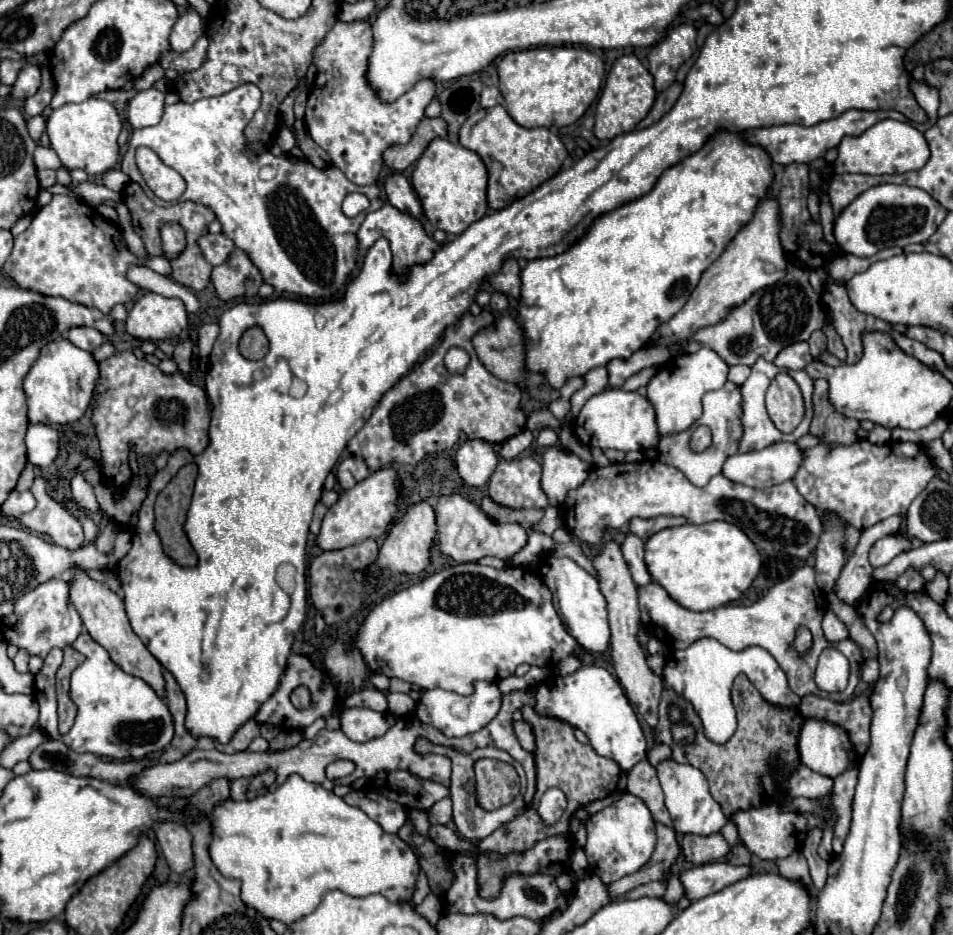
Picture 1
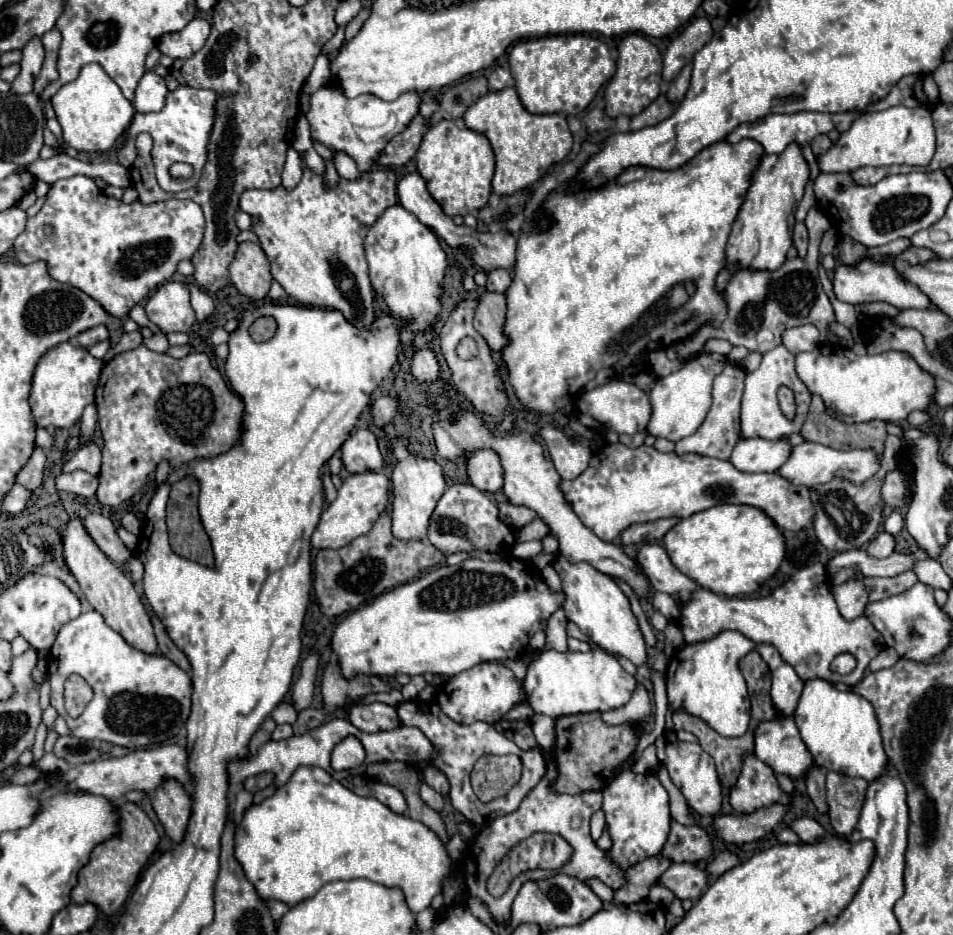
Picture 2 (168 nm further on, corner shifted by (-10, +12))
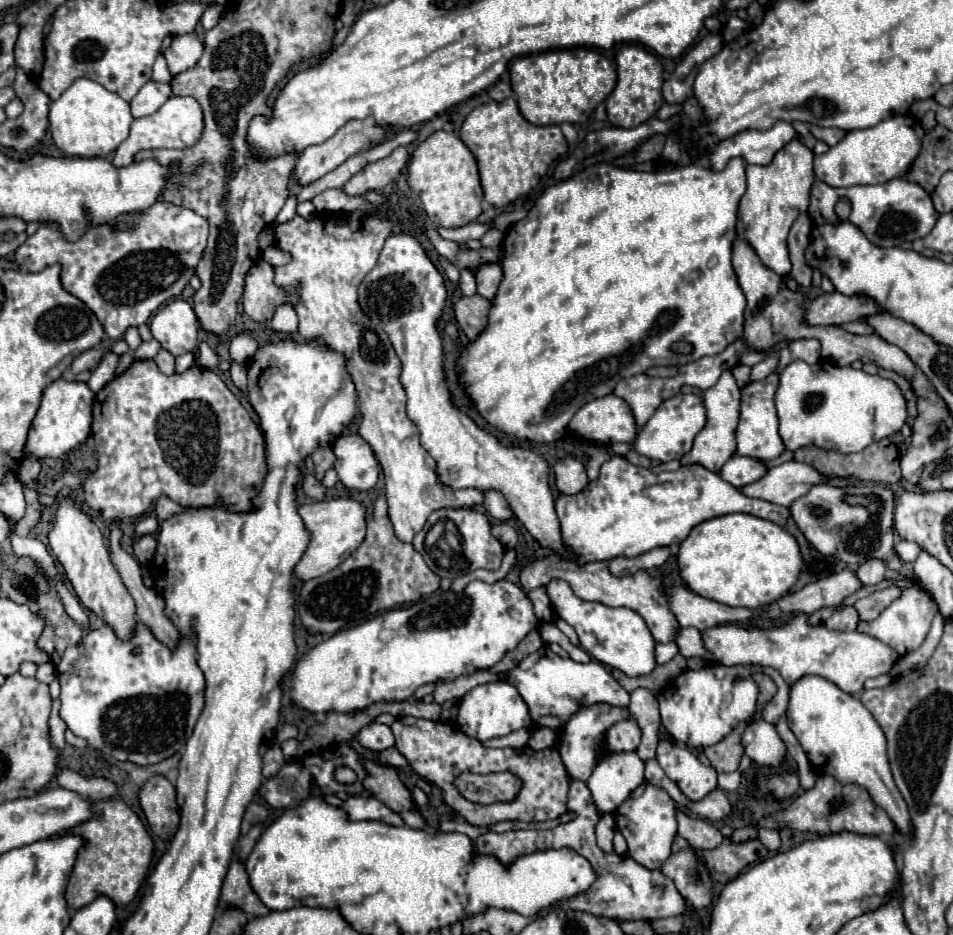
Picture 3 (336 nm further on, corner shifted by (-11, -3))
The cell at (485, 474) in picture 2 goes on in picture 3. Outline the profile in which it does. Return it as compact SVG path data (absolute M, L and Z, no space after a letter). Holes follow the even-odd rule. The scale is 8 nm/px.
M483 491L485 499L483 499L483 507L485 511L493 517L493 519L499 519L499 521L507 521L509 517L513 517L513 511L509 507L509 503L505 501L503 493L501 491Z

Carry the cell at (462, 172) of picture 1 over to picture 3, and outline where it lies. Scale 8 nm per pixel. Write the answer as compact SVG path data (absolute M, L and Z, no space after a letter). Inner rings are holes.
M435 131L429 139L417 145L411 155L409 187L419 195L427 219L437 227L463 227L481 215L483 187L479 181L479 169L469 147L453 133Z

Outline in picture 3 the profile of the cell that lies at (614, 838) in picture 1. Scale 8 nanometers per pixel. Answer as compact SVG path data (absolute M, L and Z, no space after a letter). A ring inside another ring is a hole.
M649 783L641 797L625 799L615 809L615 823L627 841L627 847L629 847L627 855L631 859L635 859L639 865L643 865L647 869L659 869L663 865L663 861L671 855L671 843L677 833L675 801L661 787L655 787Z

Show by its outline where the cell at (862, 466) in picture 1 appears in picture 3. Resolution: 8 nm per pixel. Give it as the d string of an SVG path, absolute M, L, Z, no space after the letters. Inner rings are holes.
M787 461L777 467L771 467L765 477L759 481L745 485L741 491L747 497L767 499L777 505L789 507L795 499L807 495L811 487L827 483L831 477L815 471L815 467L801 461Z

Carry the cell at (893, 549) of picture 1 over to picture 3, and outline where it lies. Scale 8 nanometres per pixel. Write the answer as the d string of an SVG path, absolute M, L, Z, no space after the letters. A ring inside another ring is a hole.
M869 559L863 565L859 565L855 573L863 585L875 585L885 579L885 571L887 565L883 563L883 559Z

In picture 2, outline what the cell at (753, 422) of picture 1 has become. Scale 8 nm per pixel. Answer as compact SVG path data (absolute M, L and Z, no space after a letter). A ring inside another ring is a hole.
M778 346L770 352L764 354L762 364L754 370L748 372L745 377L745 388L741 400L740 413L740 429L744 438L766 438L766 440L780 440L786 438L788 434L800 432L802 424L804 424L808 415L808 406L810 406L810 392L806 392L806 386L798 380L798 376L794 376L794 356ZM780 386L790 386L794 390L797 400L797 413L793 421L788 420L786 416L782 416L780 406L778 406L778 398L776 392Z

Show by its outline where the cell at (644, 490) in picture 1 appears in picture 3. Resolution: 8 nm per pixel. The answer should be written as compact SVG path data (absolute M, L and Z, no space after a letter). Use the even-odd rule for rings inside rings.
M619 455L603 463L599 477L589 483L589 489L575 495L559 495L555 505L563 541L573 551L569 557L579 563L609 561L619 555L635 557L653 547L681 543L695 525L729 513L749 513L781 527L791 517L787 507L751 499L703 465L653 473L645 467L631 465Z

